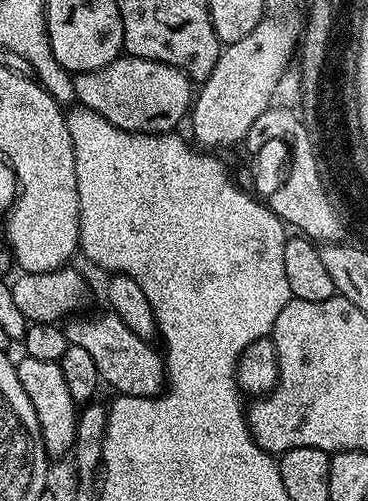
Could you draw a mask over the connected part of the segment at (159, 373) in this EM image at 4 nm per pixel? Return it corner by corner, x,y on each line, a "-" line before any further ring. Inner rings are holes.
114,313
106,314
95,315
91,319
68,318
65,323
68,344
87,350
97,365
100,380
108,383
120,396
160,394
165,387
164,356
160,352
158,355
148,340
137,337
121,317

